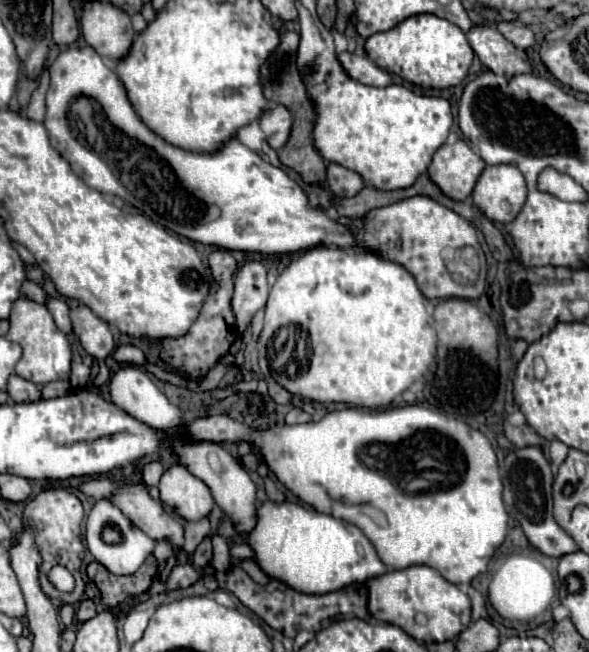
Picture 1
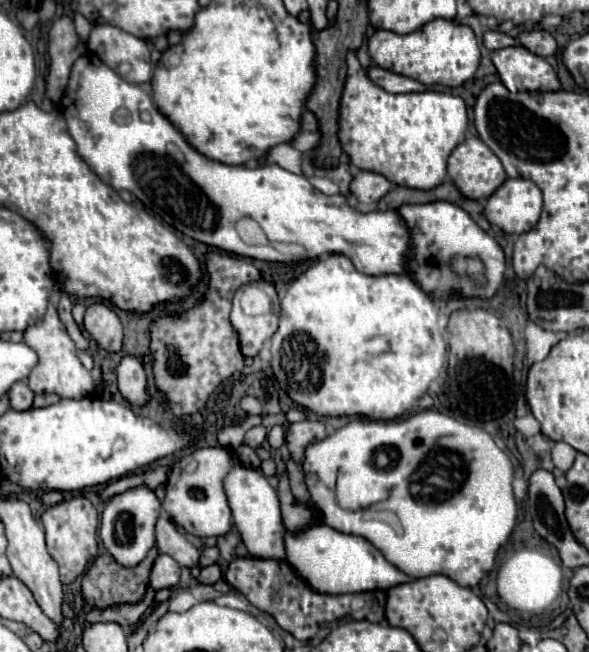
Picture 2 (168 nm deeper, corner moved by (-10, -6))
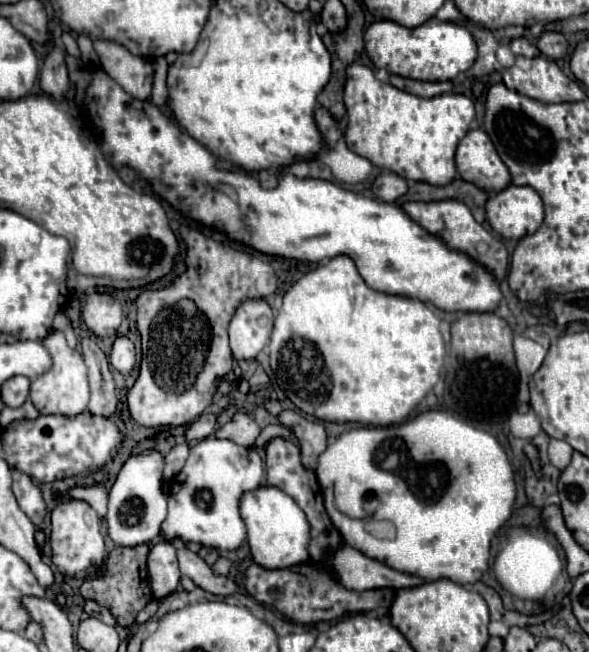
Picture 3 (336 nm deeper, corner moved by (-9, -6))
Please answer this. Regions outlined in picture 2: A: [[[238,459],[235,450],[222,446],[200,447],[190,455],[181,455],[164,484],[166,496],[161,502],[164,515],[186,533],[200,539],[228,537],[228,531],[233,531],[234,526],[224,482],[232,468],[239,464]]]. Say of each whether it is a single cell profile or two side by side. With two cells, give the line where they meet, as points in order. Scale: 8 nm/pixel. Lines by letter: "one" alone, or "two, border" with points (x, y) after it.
A: one

